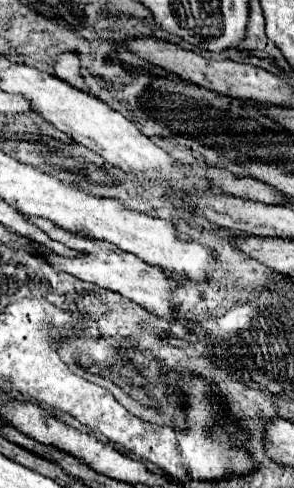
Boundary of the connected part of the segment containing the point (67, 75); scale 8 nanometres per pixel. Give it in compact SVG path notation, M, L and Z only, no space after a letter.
M63 53L59 55L59 59L55 61L55 75L67 83L71 83L77 89L87 91L85 81L79 75L79 57L75 53Z

